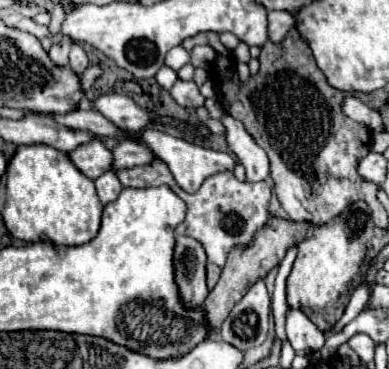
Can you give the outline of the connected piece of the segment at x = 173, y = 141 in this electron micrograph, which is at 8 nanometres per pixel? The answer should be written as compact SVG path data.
M144 129L142 131L142 143L146 147L150 147L150 151L170 167L176 183L186 193L198 191L198 187L202 185L202 181L206 177L210 177L214 173L220 173L220 171L232 171L234 169L234 159L228 153L220 153L220 151L206 149L202 145L190 143L186 139L180 139L180 137L172 137L168 133L164 133L164 131L158 131L158 129Z

